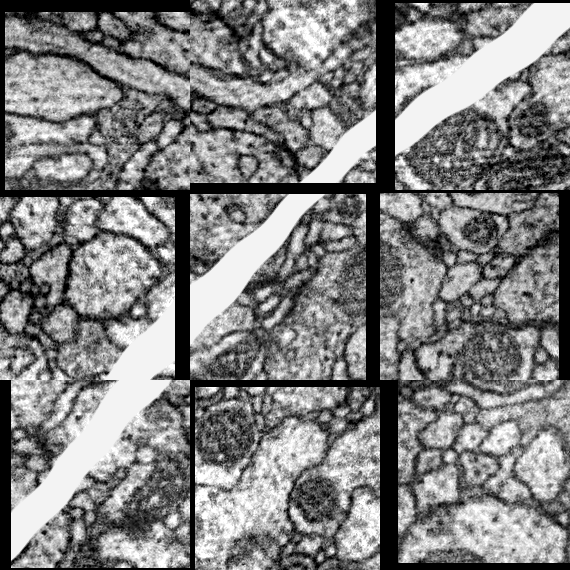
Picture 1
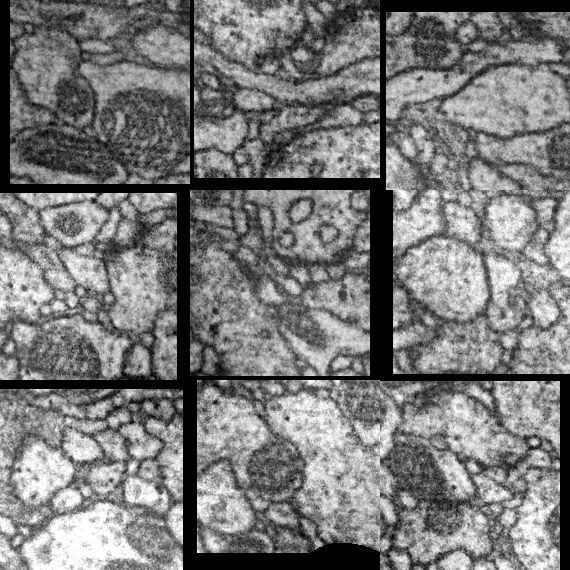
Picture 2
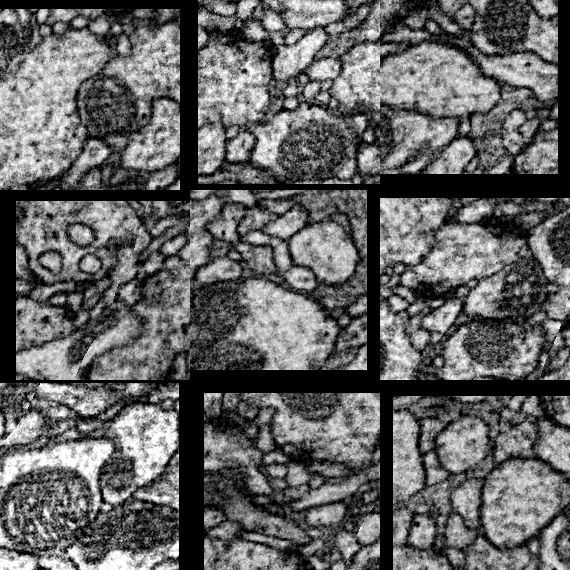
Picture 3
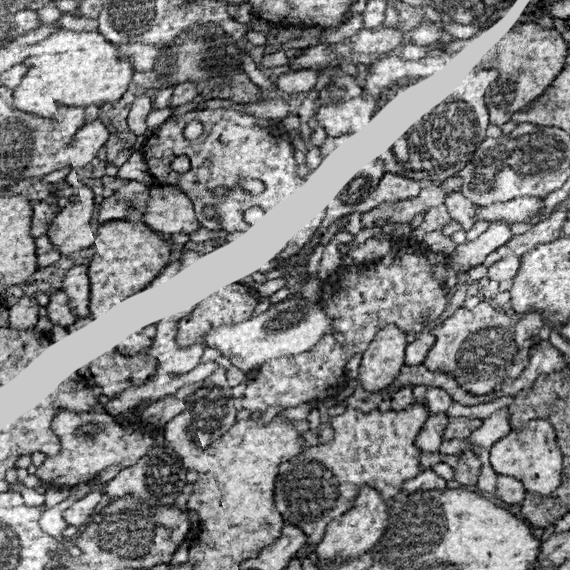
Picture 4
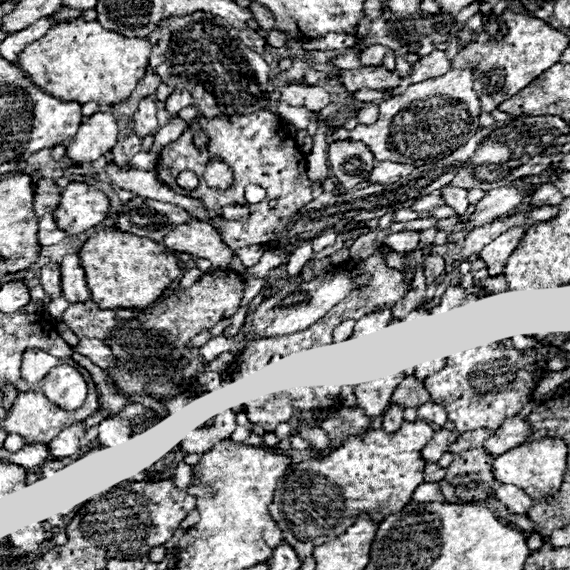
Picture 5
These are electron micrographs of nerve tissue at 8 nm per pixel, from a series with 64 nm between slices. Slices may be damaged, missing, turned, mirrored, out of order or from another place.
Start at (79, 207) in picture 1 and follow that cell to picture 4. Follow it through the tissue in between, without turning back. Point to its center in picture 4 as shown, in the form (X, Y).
(131, 203)

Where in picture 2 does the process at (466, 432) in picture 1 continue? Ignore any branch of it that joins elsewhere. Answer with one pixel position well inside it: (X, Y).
(109, 441)

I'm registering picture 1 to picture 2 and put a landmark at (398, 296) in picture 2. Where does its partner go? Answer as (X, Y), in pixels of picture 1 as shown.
(155, 295)

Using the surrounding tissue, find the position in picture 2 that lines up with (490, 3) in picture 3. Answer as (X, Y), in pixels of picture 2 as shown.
(447, 20)

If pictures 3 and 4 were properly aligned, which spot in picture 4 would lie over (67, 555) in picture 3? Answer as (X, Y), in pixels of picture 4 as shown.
(455, 180)

